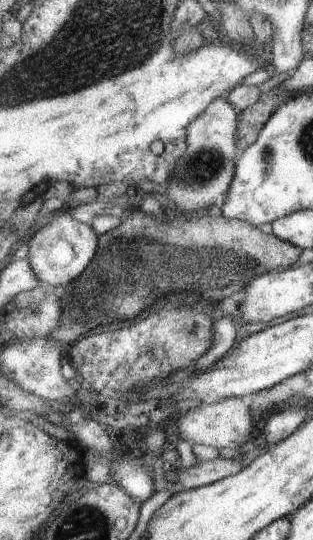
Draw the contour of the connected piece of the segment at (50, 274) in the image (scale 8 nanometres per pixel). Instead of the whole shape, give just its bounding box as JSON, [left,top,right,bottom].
[26,213,99,291]

